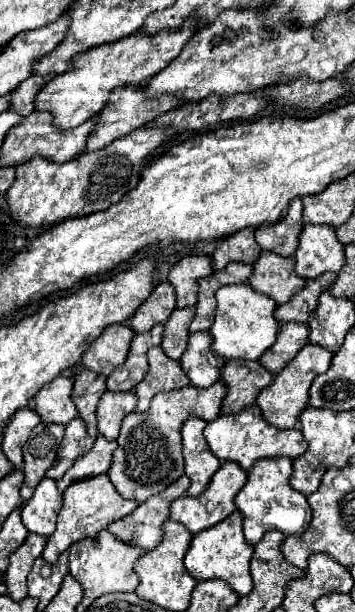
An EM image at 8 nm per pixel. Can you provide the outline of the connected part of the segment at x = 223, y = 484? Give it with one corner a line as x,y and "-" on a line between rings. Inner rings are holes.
226,462
220,466
220,470
214,474
210,486
206,488
204,494
190,498
190,496
182,496
176,502
172,502
170,506
170,518
176,522
182,522
190,534
198,534
210,526
216,526
218,522
222,522
224,518
228,518
236,506
234,506
234,496
244,488
246,484
246,472
236,464
236,462

